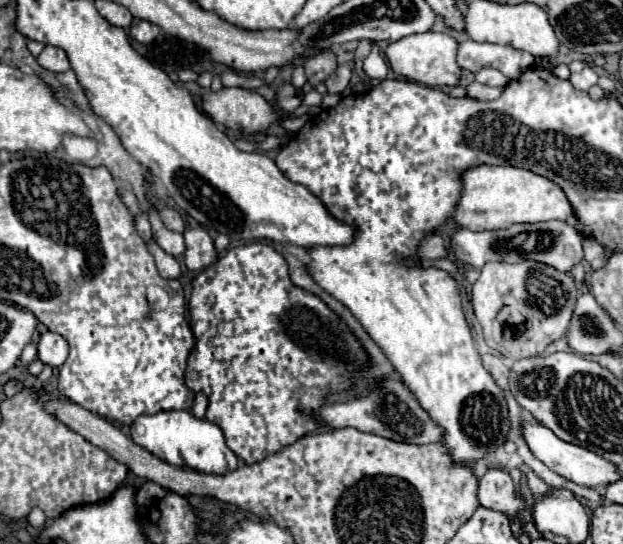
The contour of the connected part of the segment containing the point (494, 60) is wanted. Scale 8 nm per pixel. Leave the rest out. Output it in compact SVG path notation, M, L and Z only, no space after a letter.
M466 40L458 44L458 56L456 62L460 68L478 72L486 66L492 66L500 70L506 78L518 78L526 68L534 64L534 56L522 50L516 50L512 46L502 44L480 44L474 40Z

